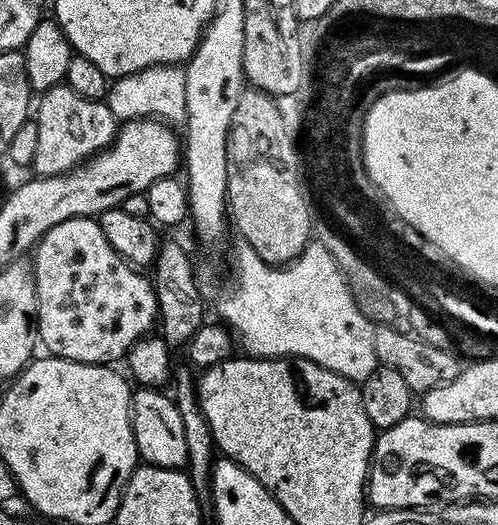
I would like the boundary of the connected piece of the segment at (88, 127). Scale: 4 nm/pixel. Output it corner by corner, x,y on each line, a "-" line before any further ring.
64,82
51,90
40,93
35,104
35,121
38,137
32,171
37,176
58,176
70,172
78,164
84,164
89,157
109,147
117,136
119,121
109,109
105,100
91,100
75,94

